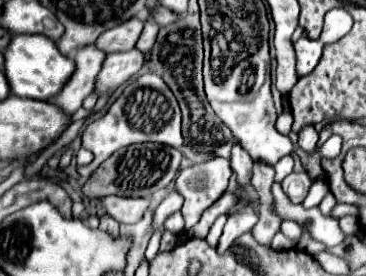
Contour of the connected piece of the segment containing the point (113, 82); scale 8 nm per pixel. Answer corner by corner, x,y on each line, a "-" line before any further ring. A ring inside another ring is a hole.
138,50
122,52
122,54
108,54
102,62
102,70
98,72
94,92
98,98
114,92
120,84
124,84
128,78
132,78
144,64
142,54

